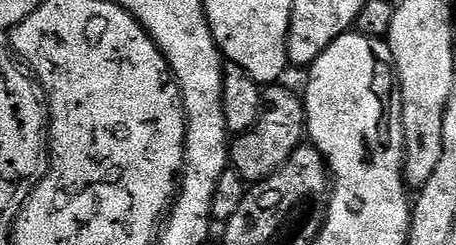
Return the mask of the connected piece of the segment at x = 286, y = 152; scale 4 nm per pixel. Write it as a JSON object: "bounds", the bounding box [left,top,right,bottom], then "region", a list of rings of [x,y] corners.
{"bounds":[231,85,306,184],"region":[[[282,85],[270,86],[268,90],[264,92],[263,103],[265,108],[262,110],[261,119],[250,131],[238,134],[236,138],[234,138],[237,139],[234,143],[232,140],[231,167],[232,170],[237,171],[244,177],[246,184],[262,183],[264,179],[274,175],[287,161],[287,157],[291,157],[291,153],[295,153],[295,149],[302,146],[303,140],[306,138],[305,104],[302,96],[298,94],[298,92],[296,95],[295,92],[288,91],[287,88],[281,86]]]}

